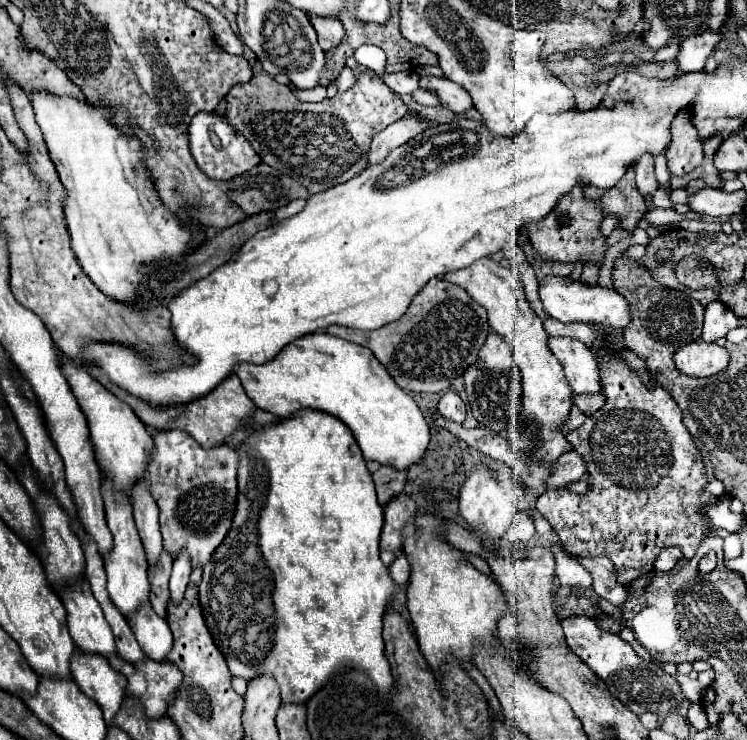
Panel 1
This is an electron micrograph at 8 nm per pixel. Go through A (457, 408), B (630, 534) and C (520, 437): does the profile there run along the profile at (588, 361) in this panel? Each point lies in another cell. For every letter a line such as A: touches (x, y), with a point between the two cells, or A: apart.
A: apart
B: touches (601, 370)
C: touches (561, 365)

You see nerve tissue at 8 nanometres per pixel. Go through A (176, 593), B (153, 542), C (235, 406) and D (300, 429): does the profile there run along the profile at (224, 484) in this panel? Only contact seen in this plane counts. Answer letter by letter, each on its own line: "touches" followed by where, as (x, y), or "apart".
A: touches (188, 557)
B: touches (158, 513)
C: touches (189, 436)
D: touches (235, 507)

